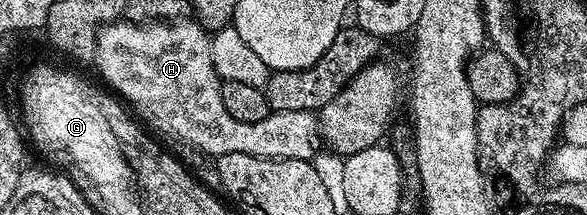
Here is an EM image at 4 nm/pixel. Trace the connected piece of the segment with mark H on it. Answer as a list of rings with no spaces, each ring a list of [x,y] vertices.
[[[110,20],[97,31],[95,66],[101,69],[102,76],[114,86],[112,89],[133,110],[135,108],[141,113],[139,118],[145,126],[147,124],[151,129],[158,130],[169,138],[178,138],[179,141],[186,142],[187,145],[194,146],[205,154],[220,156],[227,152],[247,152],[247,156],[260,158],[275,160],[294,158],[304,162],[310,161],[322,145],[318,115],[308,110],[299,112],[278,110],[258,122],[235,120],[235,116],[227,112],[227,104],[223,104],[221,91],[223,79],[213,66],[210,41],[210,35],[205,27],[196,20],[153,20],[144,25],[126,20]]]

